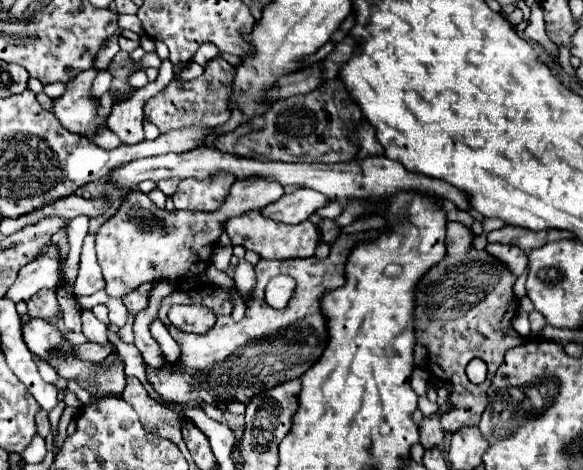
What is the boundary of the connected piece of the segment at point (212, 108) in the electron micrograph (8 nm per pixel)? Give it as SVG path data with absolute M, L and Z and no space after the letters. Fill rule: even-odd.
M217 55L205 65L205 71L201 77L193 81L173 79L159 95L151 97L143 107L145 119L157 125L161 133L167 133L173 129L185 129L185 127L209 129L209 127L221 125L231 117L231 107L229 107L231 79L233 79L233 65L229 65L221 55Z

